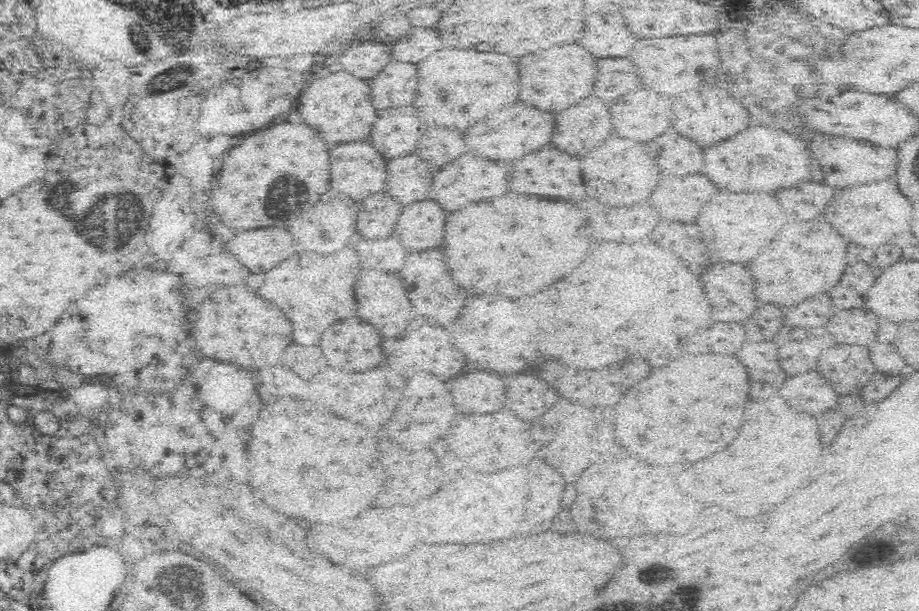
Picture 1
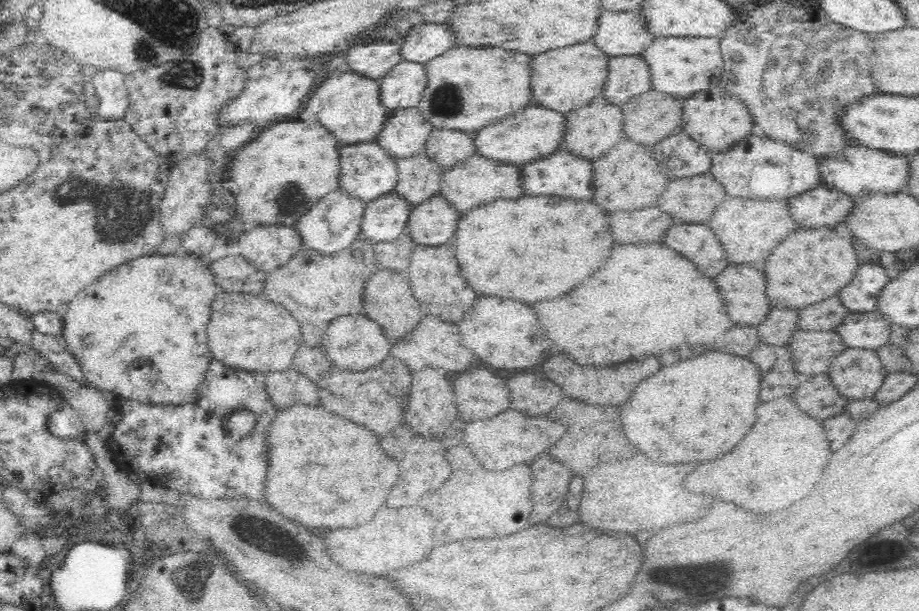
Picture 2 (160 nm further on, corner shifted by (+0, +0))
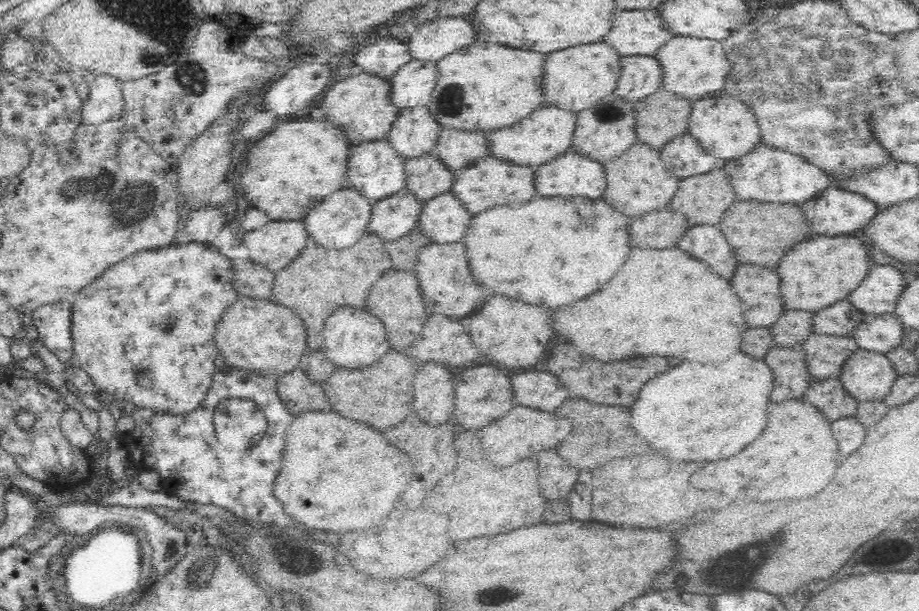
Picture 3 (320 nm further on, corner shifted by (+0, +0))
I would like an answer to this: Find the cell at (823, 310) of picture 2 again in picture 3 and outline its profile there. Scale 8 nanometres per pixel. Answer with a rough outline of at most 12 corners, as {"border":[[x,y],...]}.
{"border":[[848,300],[813,314],[811,332],[851,336],[864,314]]}

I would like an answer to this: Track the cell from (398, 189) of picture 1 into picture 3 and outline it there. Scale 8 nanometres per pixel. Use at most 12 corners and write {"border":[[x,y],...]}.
{"border":[[433,152],[404,160],[405,187],[425,203],[451,190]]}

